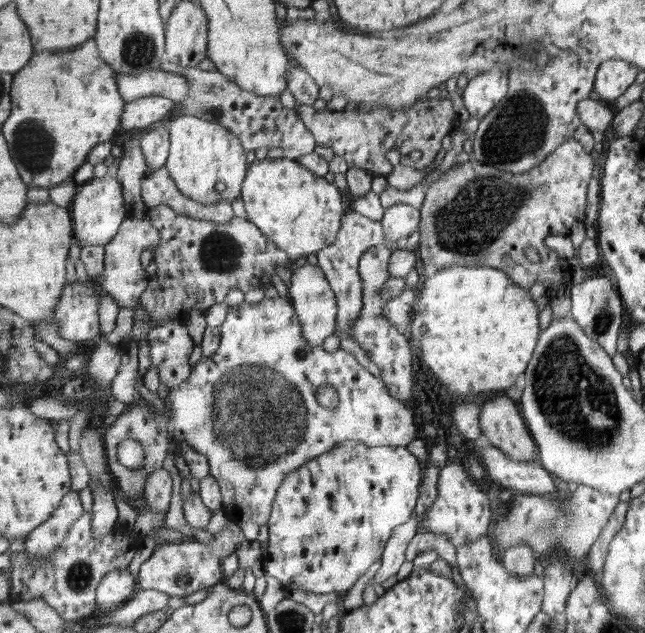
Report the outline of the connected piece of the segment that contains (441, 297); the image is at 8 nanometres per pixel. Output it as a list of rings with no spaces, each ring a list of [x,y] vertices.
[[[453,265],[439,269],[432,277],[420,282],[420,294],[413,307],[414,321],[408,334],[420,346],[425,366],[431,368],[439,382],[445,384],[448,392],[454,392],[456,398],[479,398],[489,392],[494,396],[495,392],[507,392],[509,386],[513,390],[517,378],[527,372],[533,361],[543,333],[539,306],[527,288],[519,288],[511,281],[508,274],[497,268]]]

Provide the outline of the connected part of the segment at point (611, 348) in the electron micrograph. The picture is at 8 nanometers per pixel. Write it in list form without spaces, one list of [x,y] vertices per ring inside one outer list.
[[[596,277],[585,278],[579,285],[571,287],[572,308],[569,315],[572,316],[584,329],[585,332],[593,337],[611,357],[617,352],[617,342],[620,340],[620,330],[623,326],[623,300],[617,294],[609,278]]]

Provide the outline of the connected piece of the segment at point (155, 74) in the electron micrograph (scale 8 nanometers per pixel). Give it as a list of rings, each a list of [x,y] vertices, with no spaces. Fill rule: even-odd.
[[[171,69],[146,70],[141,74],[118,73],[120,91],[126,102],[147,96],[164,96],[171,100],[185,100],[190,93],[186,76],[172,73]]]

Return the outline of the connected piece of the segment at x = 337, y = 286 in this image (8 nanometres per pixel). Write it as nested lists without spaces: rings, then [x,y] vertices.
[[[350,210],[344,216],[343,225],[335,243],[316,255],[319,268],[328,276],[329,284],[337,296],[337,306],[339,306],[337,334],[347,333],[353,340],[356,338],[352,334],[352,326],[364,309],[364,280],[360,275],[361,258],[369,249],[379,244],[394,247],[394,244],[390,243],[385,236],[382,222],[371,220],[357,210]]]

